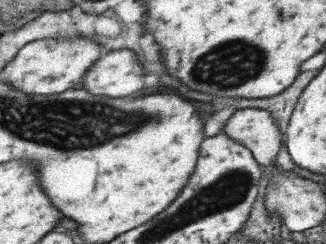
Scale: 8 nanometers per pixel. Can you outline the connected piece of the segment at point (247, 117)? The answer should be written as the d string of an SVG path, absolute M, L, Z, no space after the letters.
M256 108L236 109L222 125L221 133L245 146L258 166L266 168L276 164L281 134L268 111Z

